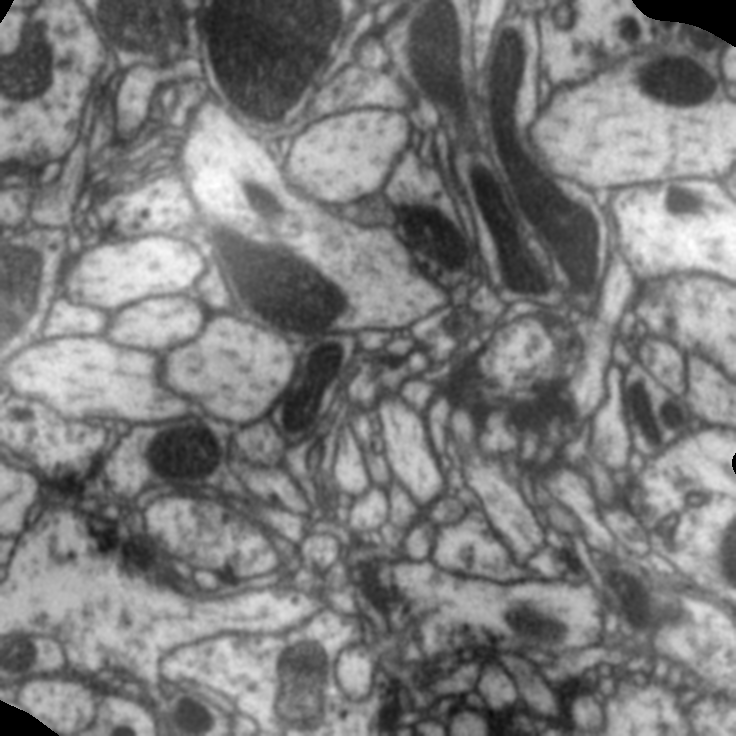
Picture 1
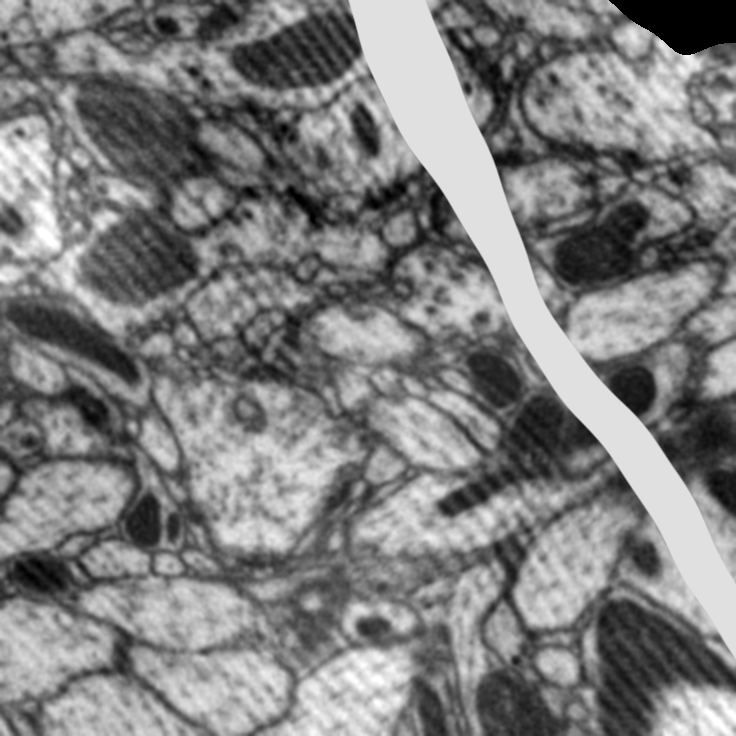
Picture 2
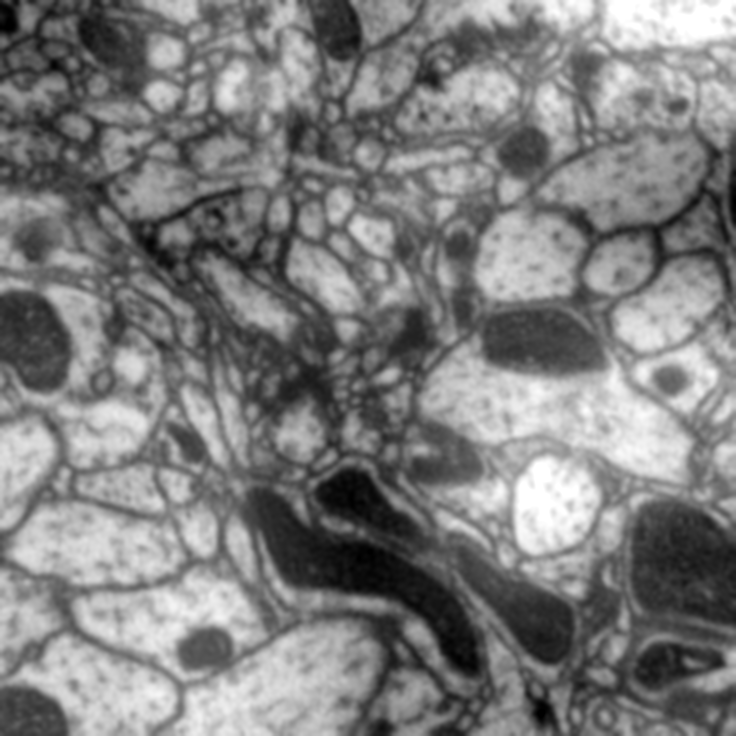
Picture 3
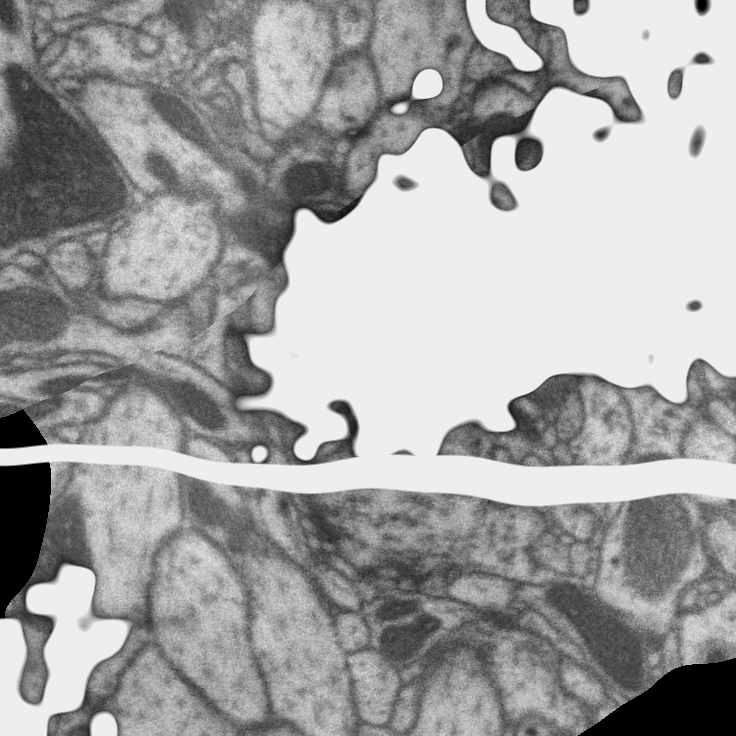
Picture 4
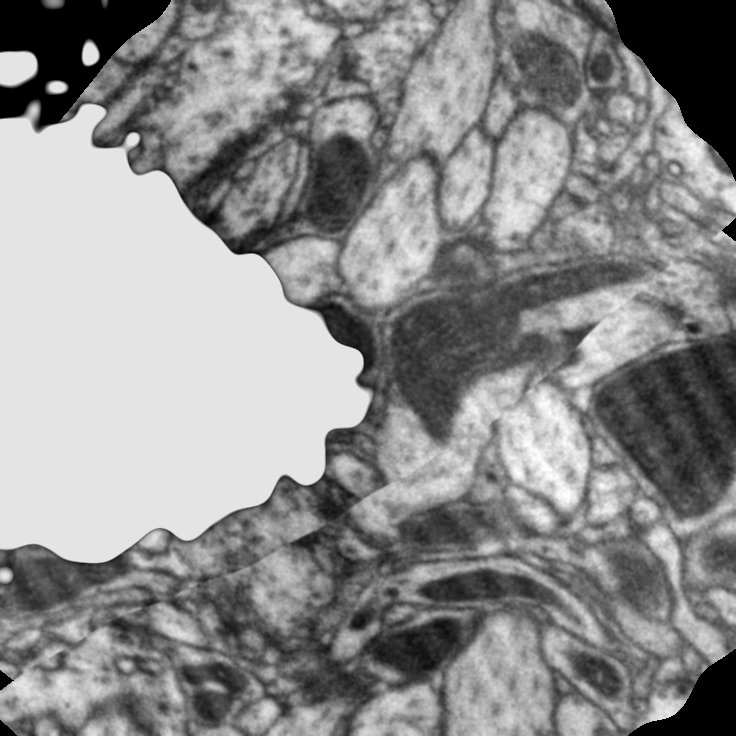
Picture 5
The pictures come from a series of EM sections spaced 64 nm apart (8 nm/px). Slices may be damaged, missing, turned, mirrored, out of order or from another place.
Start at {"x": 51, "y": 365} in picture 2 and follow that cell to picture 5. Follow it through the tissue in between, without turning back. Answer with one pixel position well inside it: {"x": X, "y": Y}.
{"x": 78, "y": 631}

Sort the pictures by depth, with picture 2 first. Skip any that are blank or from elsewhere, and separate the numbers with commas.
2, 4, 5, 1, 3

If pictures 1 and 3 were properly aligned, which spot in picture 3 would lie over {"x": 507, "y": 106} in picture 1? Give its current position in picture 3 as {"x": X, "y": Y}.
{"x": 443, "y": 620}

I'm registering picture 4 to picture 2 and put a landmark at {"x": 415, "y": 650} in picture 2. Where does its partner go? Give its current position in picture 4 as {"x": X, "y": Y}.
{"x": 159, "y": 371}

